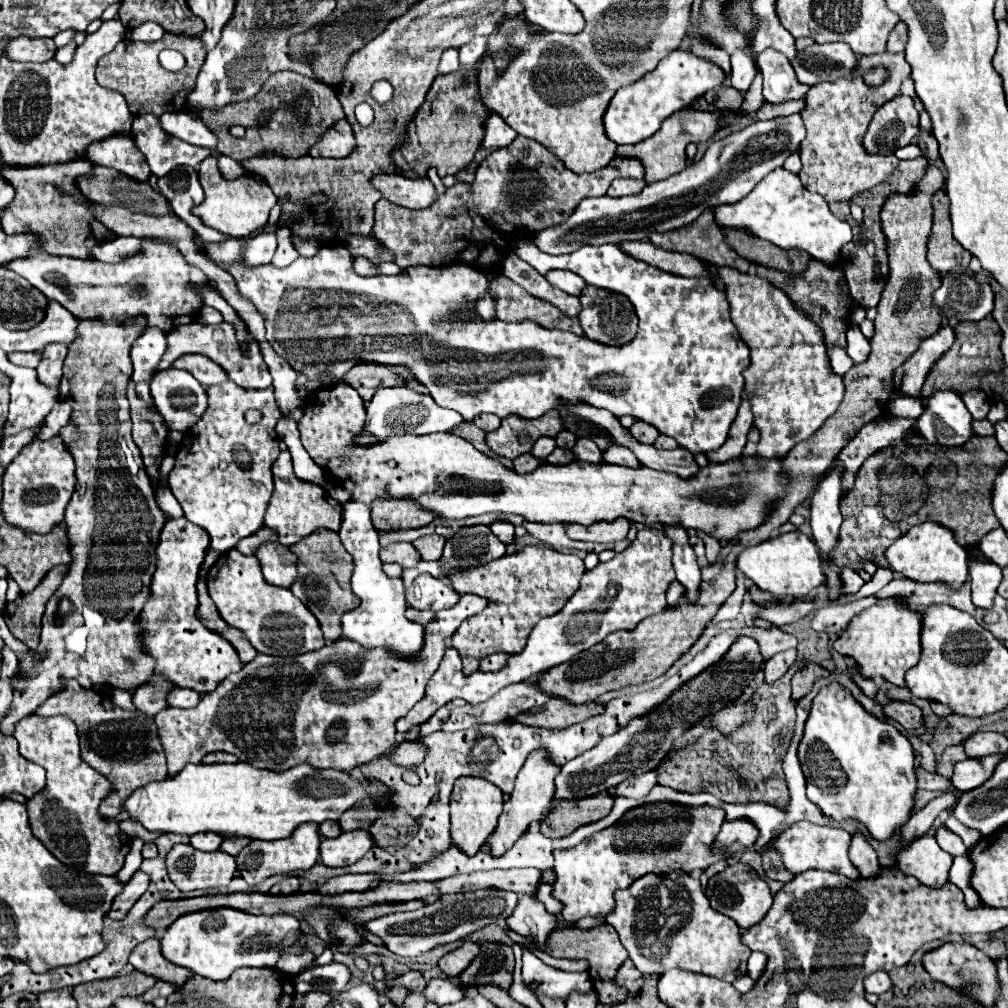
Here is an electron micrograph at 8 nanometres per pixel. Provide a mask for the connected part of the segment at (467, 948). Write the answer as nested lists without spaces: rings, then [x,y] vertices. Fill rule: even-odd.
[[[464,940],[460,948],[448,952],[438,960],[438,966],[446,976],[460,976],[460,972],[478,956],[480,946],[472,940]]]

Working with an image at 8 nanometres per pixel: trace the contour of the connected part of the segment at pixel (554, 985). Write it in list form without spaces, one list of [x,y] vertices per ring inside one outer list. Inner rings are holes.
[[[524,950],[522,956],[522,980],[528,982],[528,988],[536,996],[554,996],[556,1000],[566,1002],[570,992],[588,994],[592,992],[592,980],[588,972],[562,972],[552,966],[546,966],[532,952]]]

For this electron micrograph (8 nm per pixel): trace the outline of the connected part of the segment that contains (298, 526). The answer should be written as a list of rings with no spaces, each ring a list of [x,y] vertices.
[[[288,450],[280,452],[278,460],[272,464],[272,472],[274,472],[274,492],[272,492],[272,498],[264,516],[264,524],[270,530],[278,532],[280,544],[292,546],[300,538],[314,532],[316,528],[328,528],[328,530],[338,532],[340,520],[342,520],[342,504],[332,500],[330,494],[324,492],[322,486],[306,484],[304,480],[298,480],[298,476],[294,476]]]

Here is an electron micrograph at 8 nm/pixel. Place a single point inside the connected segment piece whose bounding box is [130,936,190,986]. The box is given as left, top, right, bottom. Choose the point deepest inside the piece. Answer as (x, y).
(147, 958)

